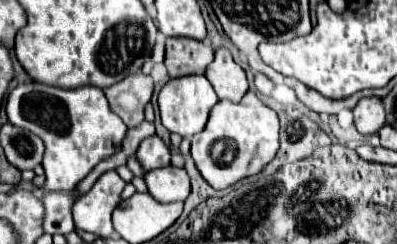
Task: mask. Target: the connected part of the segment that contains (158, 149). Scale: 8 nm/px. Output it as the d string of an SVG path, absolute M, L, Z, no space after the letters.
M150 136L146 138L140 148L136 150L136 160L140 162L140 166L144 168L144 174L156 168L164 168L170 164L170 152L168 146L158 138L158 136Z

